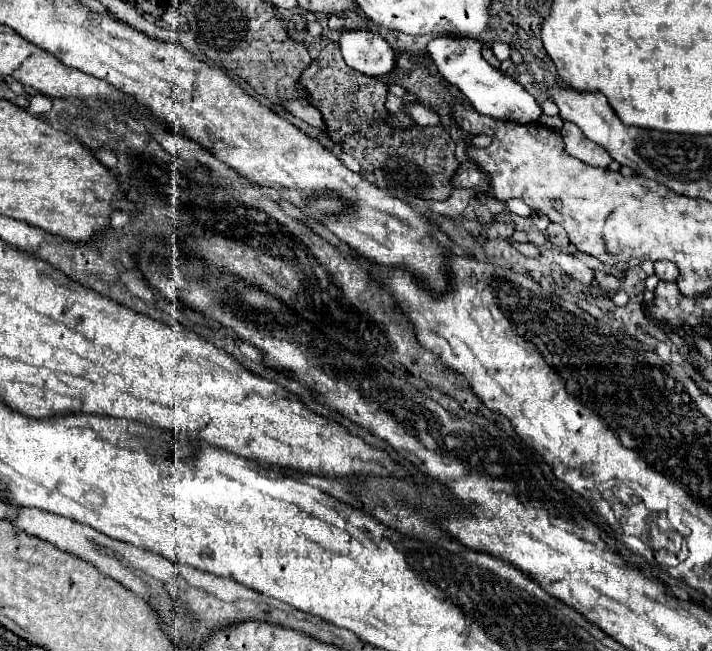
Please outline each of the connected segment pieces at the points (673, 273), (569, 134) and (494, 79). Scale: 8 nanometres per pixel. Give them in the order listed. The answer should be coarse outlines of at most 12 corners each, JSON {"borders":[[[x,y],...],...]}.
{"borders":[[[668,260],[654,262],[660,280],[676,280],[678,268]],[[564,122],[560,134],[570,156],[606,168],[612,158],[588,140],[576,124]],[[428,42],[442,78],[484,116],[536,122],[540,104],[482,58],[482,42]]]}

